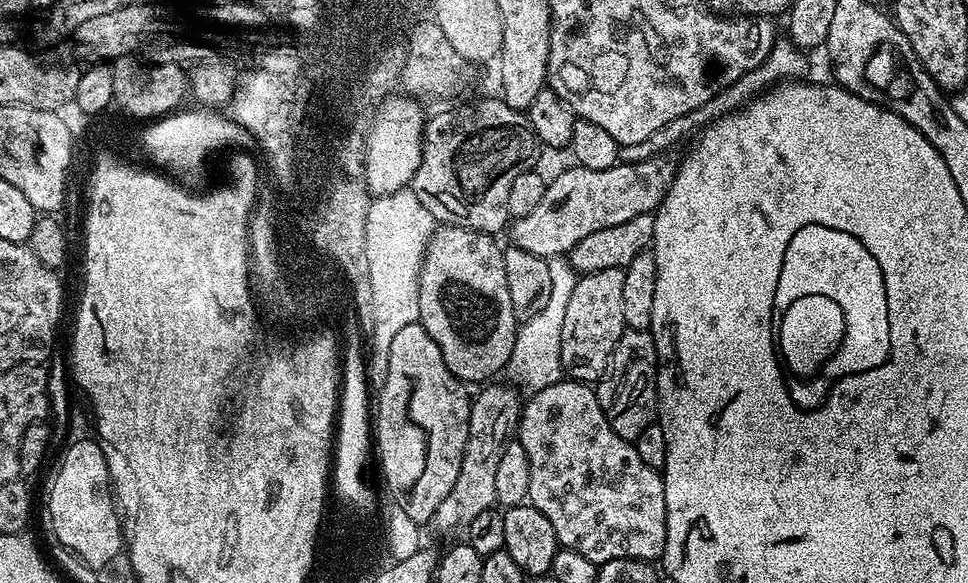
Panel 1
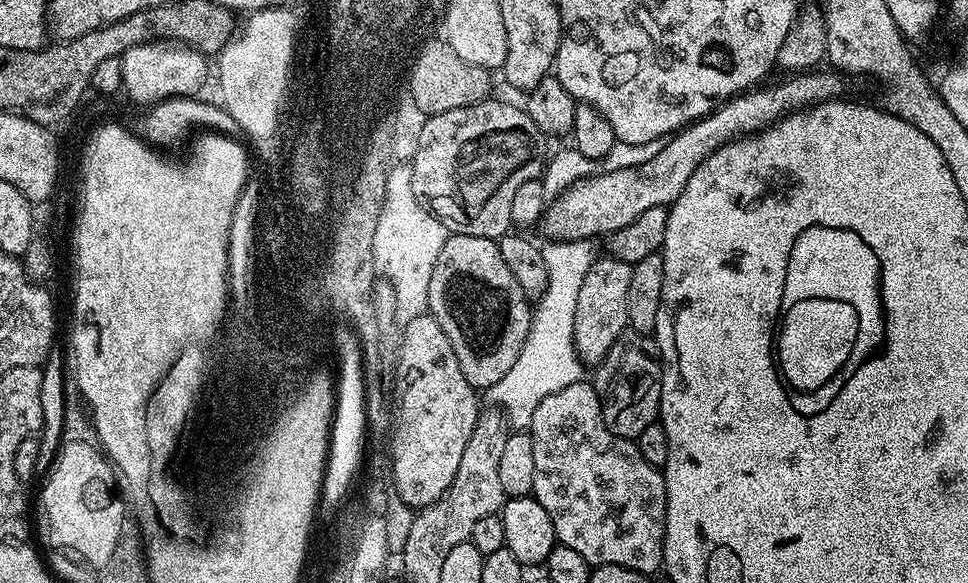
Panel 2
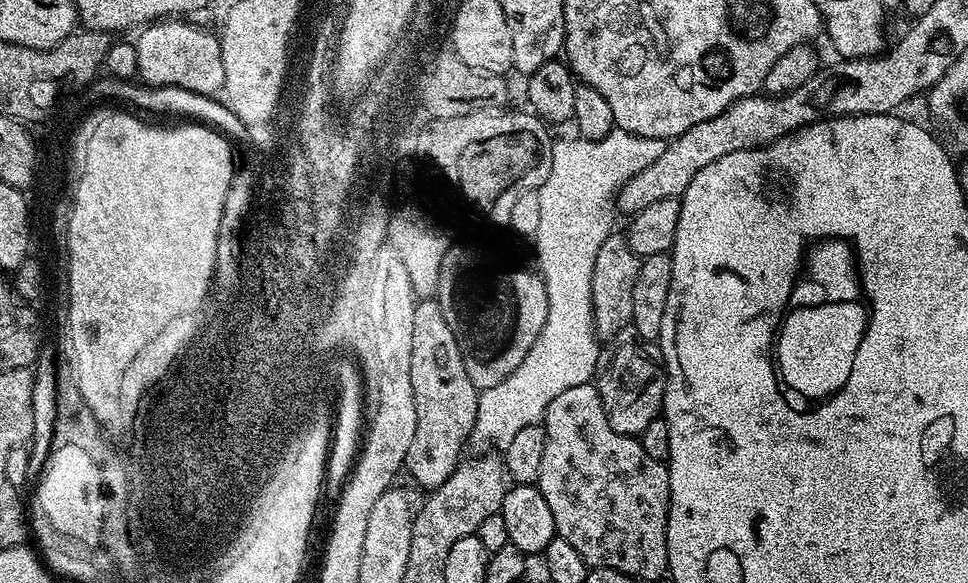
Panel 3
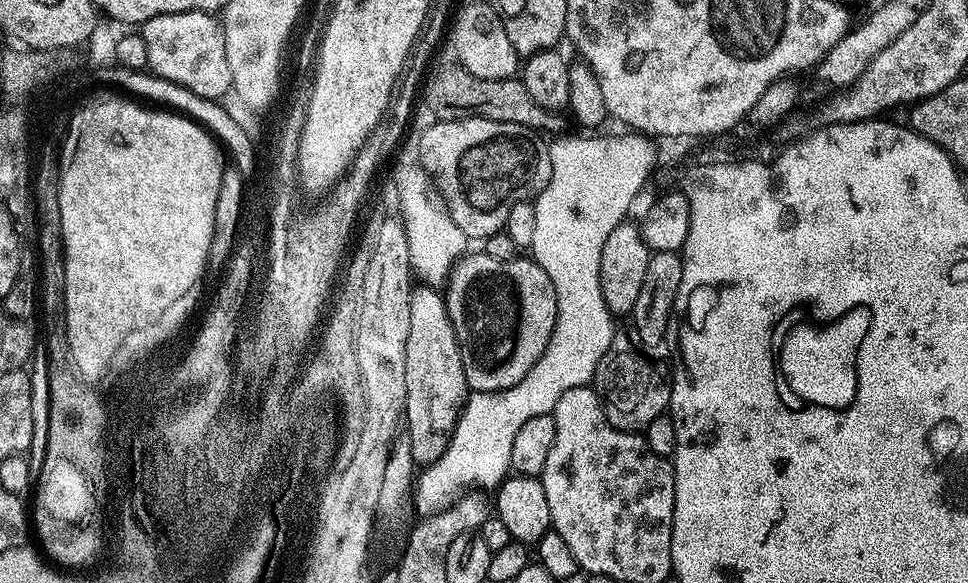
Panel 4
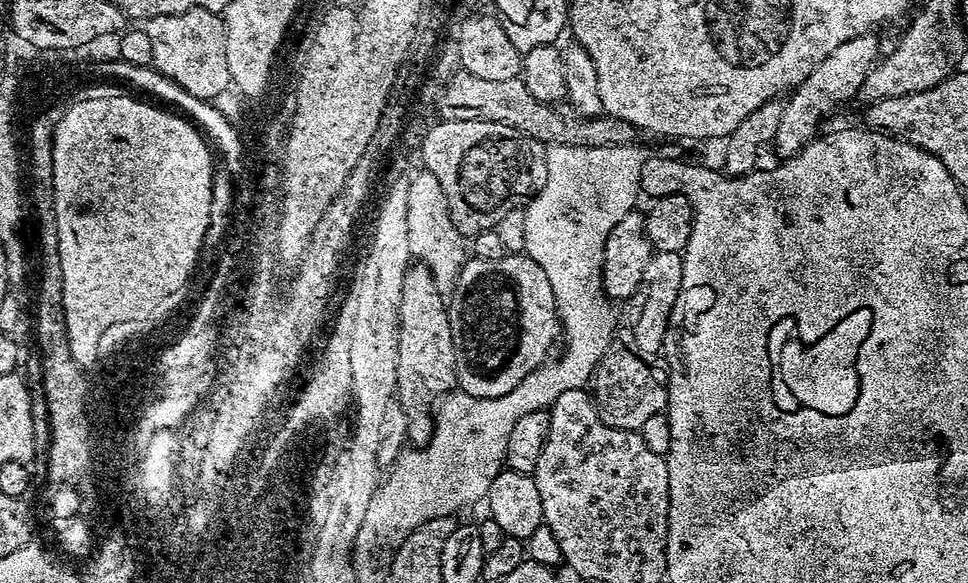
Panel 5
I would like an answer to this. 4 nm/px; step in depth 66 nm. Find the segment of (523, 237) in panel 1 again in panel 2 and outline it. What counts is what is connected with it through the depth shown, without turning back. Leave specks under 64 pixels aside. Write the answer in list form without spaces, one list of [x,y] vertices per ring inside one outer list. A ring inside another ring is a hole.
[[[835,70],[820,71],[792,74],[781,84],[772,84],[769,88],[762,86],[725,100],[710,115],[667,137],[662,150],[658,150],[650,162],[600,170],[577,180],[547,205],[542,228],[557,232],[555,235],[560,238],[597,238],[622,230],[622,226],[630,226],[638,214],[651,210],[653,206],[668,208],[682,194],[682,190],[686,190],[690,174],[694,174],[694,170],[698,170],[698,166],[702,166],[702,162],[706,162],[706,158],[710,158],[710,154],[714,154],[714,150],[723,144],[770,128],[789,112],[807,109],[813,104],[821,104],[823,100],[843,97],[845,77]]]

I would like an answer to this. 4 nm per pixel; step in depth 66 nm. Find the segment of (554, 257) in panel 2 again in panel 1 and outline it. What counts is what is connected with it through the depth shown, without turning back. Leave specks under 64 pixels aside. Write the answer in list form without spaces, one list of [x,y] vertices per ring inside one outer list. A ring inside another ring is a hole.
[[[564,258],[549,259],[550,266],[550,298],[546,307],[534,318],[523,321],[517,327],[516,341],[510,364],[510,372],[513,372],[528,390],[537,392],[546,386],[556,384],[564,375],[562,366],[562,322],[566,322],[566,302],[570,302],[570,294],[574,294],[574,286],[578,279],[572,265]]]

